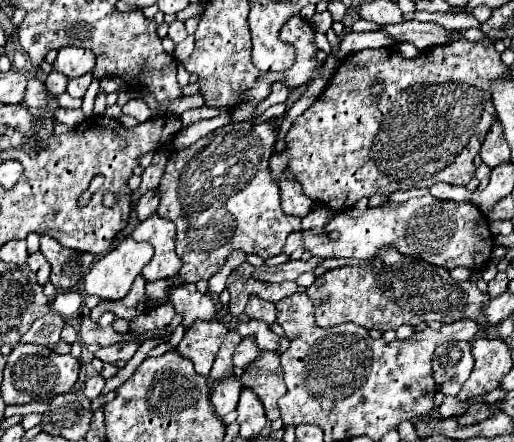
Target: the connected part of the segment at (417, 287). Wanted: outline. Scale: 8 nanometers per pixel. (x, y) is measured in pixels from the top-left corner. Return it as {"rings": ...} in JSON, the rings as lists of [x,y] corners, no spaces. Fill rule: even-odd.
{"rings":[[[384,249],[384,253],[376,257],[366,269],[338,267],[328,271],[326,275],[318,277],[312,287],[306,289],[306,295],[310,295],[314,301],[326,299],[324,305],[316,307],[316,323],[320,327],[332,327],[338,323],[356,323],[356,325],[362,325],[364,329],[378,329],[378,331],[398,329],[400,325],[418,325],[422,321],[454,323],[460,319],[474,319],[484,327],[486,319],[482,309],[490,297],[488,293],[482,293],[474,281],[454,281],[446,269],[430,265],[426,261],[404,257],[402,253],[396,253],[396,249]]]}

